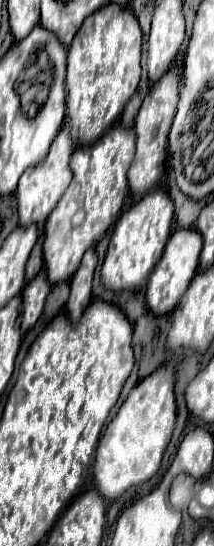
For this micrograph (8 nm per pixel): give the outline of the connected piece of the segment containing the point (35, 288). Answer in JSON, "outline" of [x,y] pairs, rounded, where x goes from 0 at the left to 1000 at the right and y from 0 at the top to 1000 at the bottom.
{"outline":[[[210,491],[164,505],[164,513],[145,513],[107,527],[107,535],[98,535],[98,542],[107,542],[107,593],[98,593],[107,608],[126,608],[173,590],[173,582],[192,579],[201,557],[210,557],[210,549],[229,542],[238,527],[248,524],[220,516]]]}

